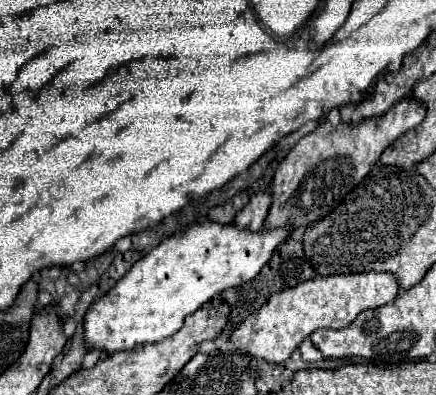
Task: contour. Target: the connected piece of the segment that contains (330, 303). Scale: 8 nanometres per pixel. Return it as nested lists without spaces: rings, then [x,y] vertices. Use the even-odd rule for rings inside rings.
[[[342,273],[332,277],[316,277],[292,289],[272,293],[270,299],[256,313],[236,325],[230,341],[236,345],[238,351],[248,353],[256,359],[282,363],[290,359],[294,349],[316,329],[342,329],[350,325],[352,319],[364,309],[392,303],[398,291],[400,287],[394,273]]]

